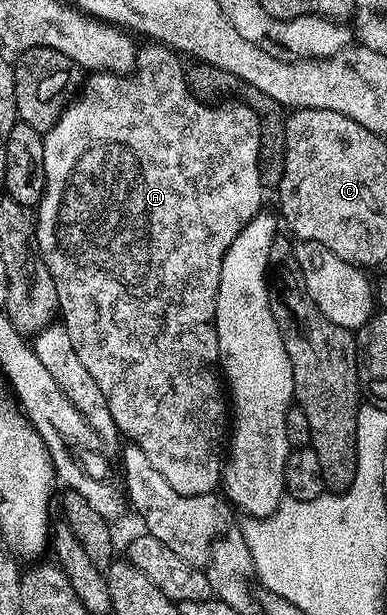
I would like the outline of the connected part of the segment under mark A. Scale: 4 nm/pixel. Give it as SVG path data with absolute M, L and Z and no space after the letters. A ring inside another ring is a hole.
M145 43L145 47L137 50L135 68L128 74L113 75L111 71L89 74L78 94L44 135L46 189L34 211L35 244L58 289L59 318L70 333L70 341L74 341L82 365L86 365L94 381L98 381L102 393L106 393L110 417L114 417L121 436L128 443L136 443L138 449L146 453L150 465L170 481L170 489L178 489L183 495L211 495L222 483L222 448L230 423L225 388L221 384L220 388L212 376L212 358L215 360L218 355L214 326L216 298L226 249L230 249L234 237L238 237L238 233L242 233L242 229L246 229L248 222L260 212L263 204L260 202L266 195L265 188L260 186L260 122L255 113L239 101L213 105L194 97L188 88L185 64L180 64L181 56L163 43Z

